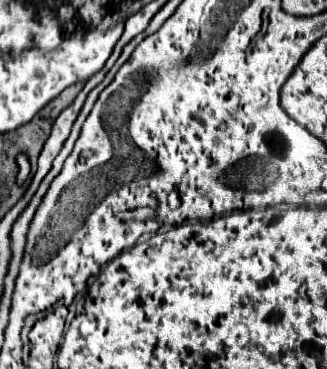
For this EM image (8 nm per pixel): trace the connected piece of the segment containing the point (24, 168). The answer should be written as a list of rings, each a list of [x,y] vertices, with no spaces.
[[[19,154],[16,158],[16,161],[19,166],[17,184],[22,185],[30,173],[30,163],[24,154]]]

